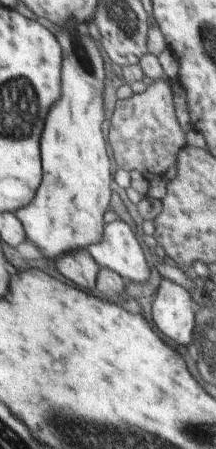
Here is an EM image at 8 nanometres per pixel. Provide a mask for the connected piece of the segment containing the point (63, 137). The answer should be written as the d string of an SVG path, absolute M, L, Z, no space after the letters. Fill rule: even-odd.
M68 19L60 25L55 33L61 39L61 47L65 47L65 67L61 72L61 99L53 103L53 107L45 112L45 131L41 130L40 163L45 163L45 183L41 183L41 191L37 199L32 199L27 206L16 211L17 219L23 226L25 237L35 243L46 258L54 259L60 253L86 248L90 243L100 242L103 238L103 213L111 195L111 169L109 157L105 151L105 141L101 135L103 123L103 105L101 105L101 89L103 89L103 61L97 45L89 37L87 28L78 25L77 20Z

